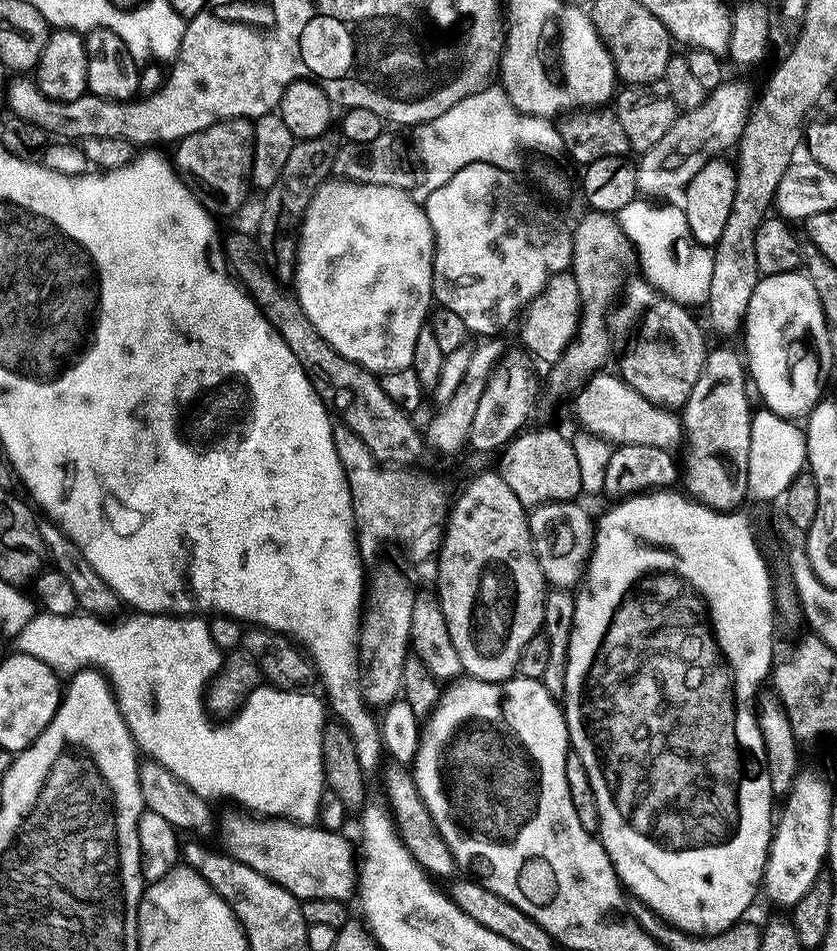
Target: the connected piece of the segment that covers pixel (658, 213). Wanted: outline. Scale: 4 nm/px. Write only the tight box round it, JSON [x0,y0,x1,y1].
[618,202,714,306]

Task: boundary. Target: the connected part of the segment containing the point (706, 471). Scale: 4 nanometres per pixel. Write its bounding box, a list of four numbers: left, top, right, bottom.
[682,347,754,513]

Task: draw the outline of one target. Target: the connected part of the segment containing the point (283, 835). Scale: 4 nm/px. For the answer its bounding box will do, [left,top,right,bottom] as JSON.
[224,814,358,902]

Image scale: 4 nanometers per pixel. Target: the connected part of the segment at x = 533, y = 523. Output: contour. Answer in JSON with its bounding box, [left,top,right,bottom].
[528,502,594,590]

